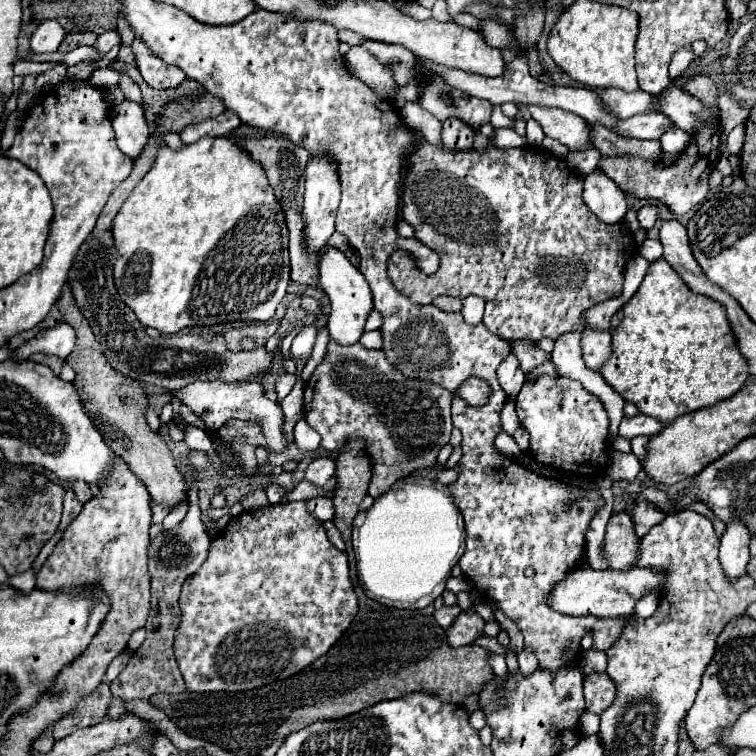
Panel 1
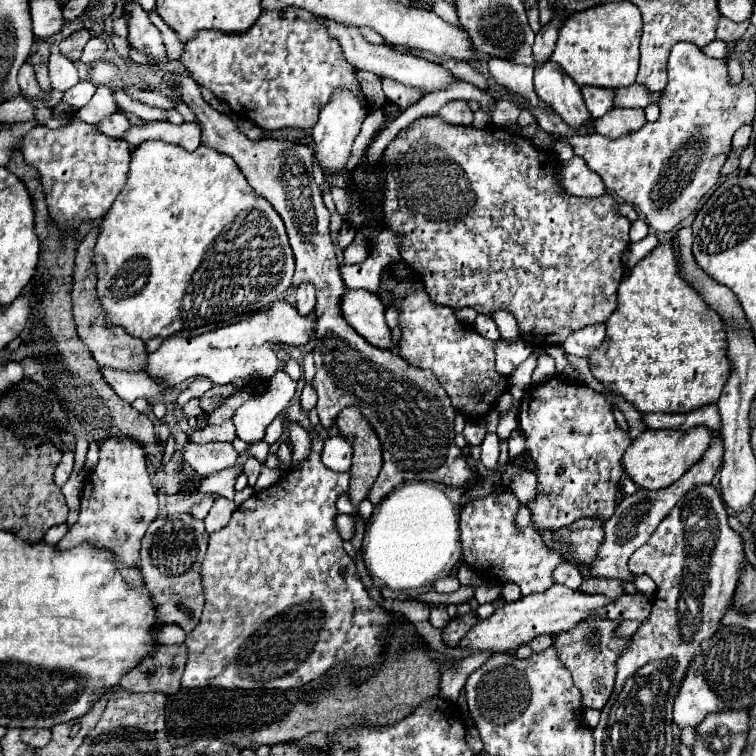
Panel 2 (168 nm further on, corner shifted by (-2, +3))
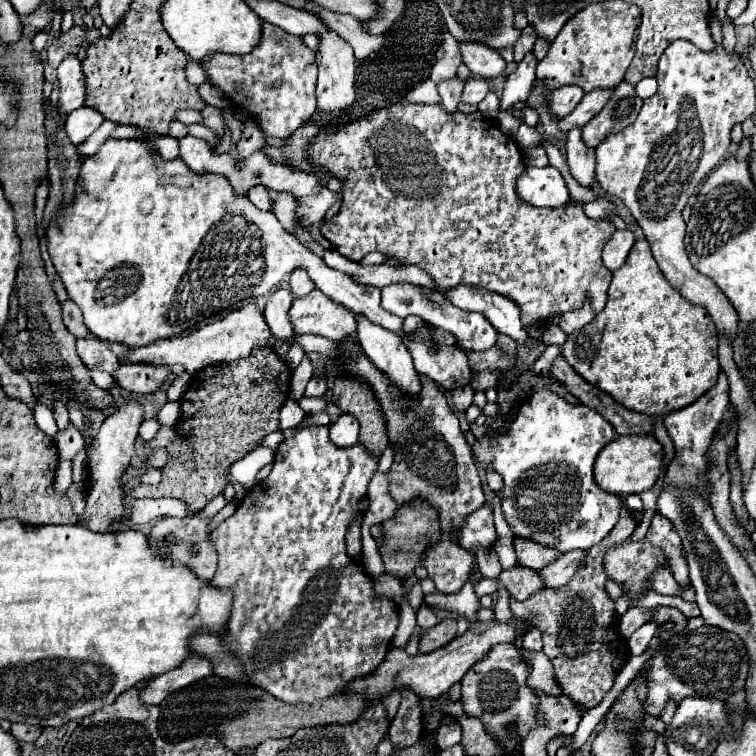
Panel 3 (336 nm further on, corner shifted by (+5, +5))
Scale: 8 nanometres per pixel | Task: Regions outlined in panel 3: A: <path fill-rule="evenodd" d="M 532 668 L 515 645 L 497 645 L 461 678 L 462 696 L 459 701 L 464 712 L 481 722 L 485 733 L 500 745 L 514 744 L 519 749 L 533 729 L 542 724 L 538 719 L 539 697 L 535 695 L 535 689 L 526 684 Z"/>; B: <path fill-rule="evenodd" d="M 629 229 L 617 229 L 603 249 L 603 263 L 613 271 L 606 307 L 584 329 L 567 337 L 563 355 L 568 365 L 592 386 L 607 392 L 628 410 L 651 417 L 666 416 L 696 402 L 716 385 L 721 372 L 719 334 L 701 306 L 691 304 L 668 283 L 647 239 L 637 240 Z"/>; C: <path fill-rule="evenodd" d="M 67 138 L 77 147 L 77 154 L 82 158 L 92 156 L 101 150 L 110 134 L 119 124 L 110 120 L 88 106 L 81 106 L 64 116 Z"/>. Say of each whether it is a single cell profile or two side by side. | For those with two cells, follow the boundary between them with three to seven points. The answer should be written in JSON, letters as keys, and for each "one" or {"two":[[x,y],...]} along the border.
{"A":"one","B":{"two":[[637,241],[632,246],[623,263],[612,270]]},"C":{"two":[[104,120],[97,129],[76,146]]}}

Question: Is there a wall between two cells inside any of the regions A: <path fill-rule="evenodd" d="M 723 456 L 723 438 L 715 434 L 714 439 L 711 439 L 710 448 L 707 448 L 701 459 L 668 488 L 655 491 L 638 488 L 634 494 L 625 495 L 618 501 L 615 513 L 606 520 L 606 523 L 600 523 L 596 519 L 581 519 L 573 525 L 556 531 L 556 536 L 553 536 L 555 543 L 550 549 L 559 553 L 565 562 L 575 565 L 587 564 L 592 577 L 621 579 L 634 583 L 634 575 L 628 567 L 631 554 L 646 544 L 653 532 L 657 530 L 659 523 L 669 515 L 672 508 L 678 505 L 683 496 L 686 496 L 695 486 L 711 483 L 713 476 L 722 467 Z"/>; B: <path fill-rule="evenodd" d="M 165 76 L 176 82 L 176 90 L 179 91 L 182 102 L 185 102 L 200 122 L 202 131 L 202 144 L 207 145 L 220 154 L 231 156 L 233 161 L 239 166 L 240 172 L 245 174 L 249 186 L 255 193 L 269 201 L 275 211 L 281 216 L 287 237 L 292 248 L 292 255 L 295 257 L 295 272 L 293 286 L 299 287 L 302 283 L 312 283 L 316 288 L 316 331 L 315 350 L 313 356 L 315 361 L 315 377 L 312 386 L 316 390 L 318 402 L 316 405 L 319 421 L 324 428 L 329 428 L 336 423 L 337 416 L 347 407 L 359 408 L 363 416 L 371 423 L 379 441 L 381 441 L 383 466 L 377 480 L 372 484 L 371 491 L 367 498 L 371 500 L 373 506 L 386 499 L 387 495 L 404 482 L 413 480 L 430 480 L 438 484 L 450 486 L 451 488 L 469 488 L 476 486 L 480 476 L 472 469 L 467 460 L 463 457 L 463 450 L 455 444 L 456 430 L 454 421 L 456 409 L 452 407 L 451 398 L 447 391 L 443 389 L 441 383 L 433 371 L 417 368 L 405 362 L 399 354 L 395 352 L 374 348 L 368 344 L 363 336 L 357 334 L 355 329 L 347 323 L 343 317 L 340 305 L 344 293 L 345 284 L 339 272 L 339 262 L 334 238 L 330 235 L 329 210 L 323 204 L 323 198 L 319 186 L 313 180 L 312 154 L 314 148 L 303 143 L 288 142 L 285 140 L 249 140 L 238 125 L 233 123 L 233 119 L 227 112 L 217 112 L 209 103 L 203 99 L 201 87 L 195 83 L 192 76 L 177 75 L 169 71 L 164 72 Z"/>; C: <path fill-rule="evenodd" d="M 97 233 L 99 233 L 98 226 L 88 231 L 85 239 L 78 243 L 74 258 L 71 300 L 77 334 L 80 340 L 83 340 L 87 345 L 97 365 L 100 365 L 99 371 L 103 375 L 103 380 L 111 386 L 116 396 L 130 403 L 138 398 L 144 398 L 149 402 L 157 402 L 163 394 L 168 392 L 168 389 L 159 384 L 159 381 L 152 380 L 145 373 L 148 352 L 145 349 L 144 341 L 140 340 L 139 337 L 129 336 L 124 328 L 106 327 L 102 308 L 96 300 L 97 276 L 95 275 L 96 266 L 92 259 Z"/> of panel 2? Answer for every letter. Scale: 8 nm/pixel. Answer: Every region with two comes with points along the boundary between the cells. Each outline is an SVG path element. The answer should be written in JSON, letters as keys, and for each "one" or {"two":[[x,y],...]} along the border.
{"A":{"two":[[604,523],[602,541],[594,558],[588,565]]},"B":"one","C":{"two":[[100,366],[114,367],[117,370],[144,371]]}}

